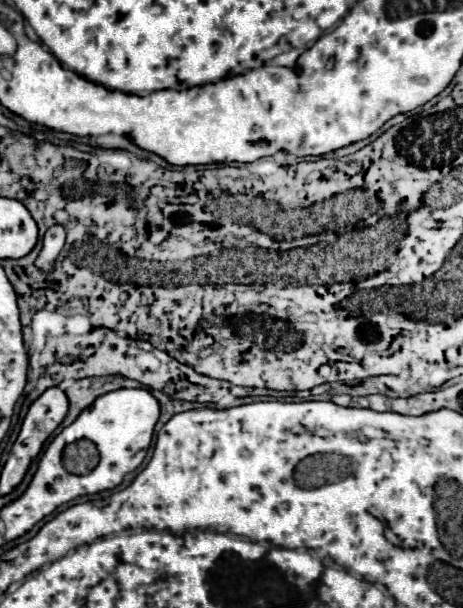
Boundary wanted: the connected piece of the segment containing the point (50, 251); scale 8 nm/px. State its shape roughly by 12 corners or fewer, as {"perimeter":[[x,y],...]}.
{"perimeter":[[52,225],[44,235],[36,265],[50,271],[64,245],[62,225]]}

